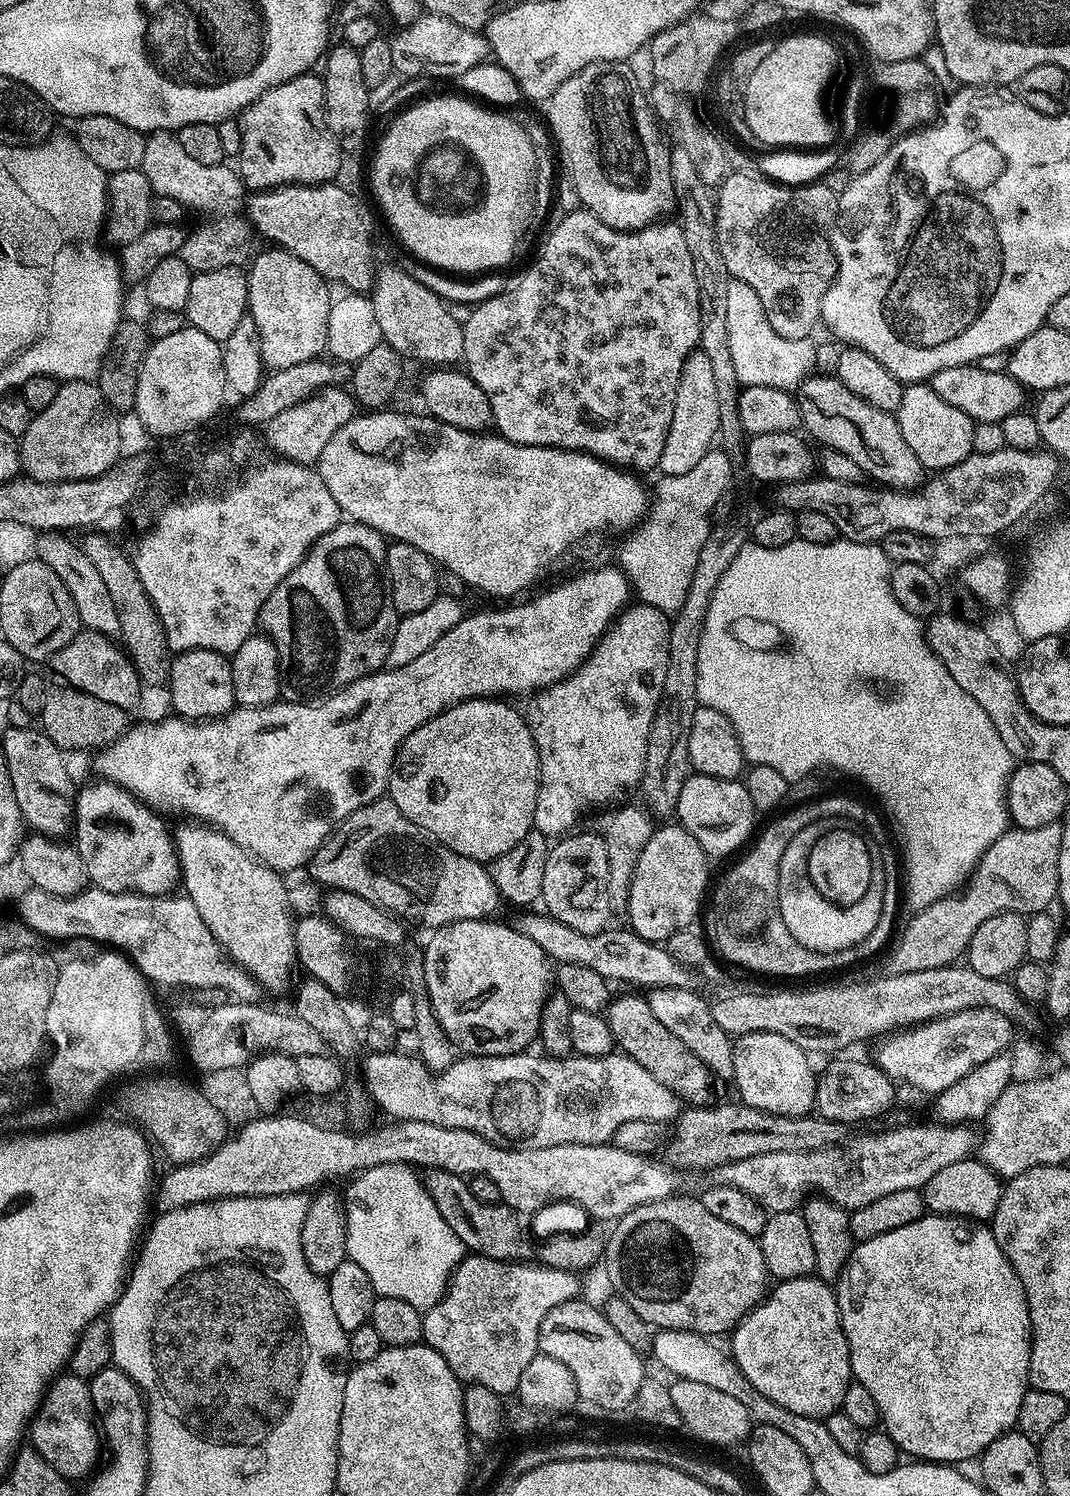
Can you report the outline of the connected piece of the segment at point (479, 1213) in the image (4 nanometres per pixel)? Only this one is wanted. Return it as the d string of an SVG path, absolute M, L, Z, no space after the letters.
M427 1169L423 1182L424 1187L428 1189L430 1198L434 1198L434 1206L438 1206L438 1214L442 1214L442 1218L446 1218L446 1226L450 1226L450 1230L454 1230L454 1234L458 1234L458 1238L464 1243L464 1247L469 1253L494 1258L495 1260L511 1260L513 1262L527 1257L524 1255L528 1252L528 1244L524 1241L523 1230L520 1229L521 1217L513 1208L508 1207L503 1202L487 1204L478 1198L474 1198L474 1194L468 1188L468 1180L463 1176L450 1174L446 1170Z

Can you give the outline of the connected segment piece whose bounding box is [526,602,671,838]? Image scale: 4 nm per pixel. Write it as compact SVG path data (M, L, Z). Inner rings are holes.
M643 602L634 604L612 621L575 672L557 684L539 689L529 699L533 700L528 712L526 708L526 719L540 763L540 799L536 801L532 827L546 837L560 838L571 833L583 812L614 799L627 788L635 789L643 778L647 734L663 695L671 630L669 617L661 609Z

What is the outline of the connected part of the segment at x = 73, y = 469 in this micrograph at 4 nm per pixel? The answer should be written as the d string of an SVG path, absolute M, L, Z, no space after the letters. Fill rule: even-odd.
M92 380L61 383L54 402L31 417L20 441L20 467L33 480L47 484L61 480L92 480L102 476L121 459L120 424Z

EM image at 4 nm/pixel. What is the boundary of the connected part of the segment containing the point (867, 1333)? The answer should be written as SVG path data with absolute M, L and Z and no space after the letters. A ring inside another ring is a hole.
M925 1214L918 1222L910 1222L910 1226L890 1230L890 1234L878 1234L878 1238L861 1240L853 1247L848 1264L844 1267L834 1291L842 1330L846 1334L850 1350L853 1381L866 1386L866 1391L873 1396L883 1431L888 1432L890 1438L894 1438L901 1453L908 1455L909 1452L912 1455L909 1457L919 1458L924 1462L975 1461L984 1453L986 1446L994 1442L994 1438L1016 1428L1018 1410L1022 1410L1022 1398L1030 1387L1028 1367L1032 1349L1032 1327L1022 1282L1018 1282L1014 1266L1010 1266L1006 1254L1002 1254L1002 1246L998 1246L991 1227L981 1226L976 1222L967 1224L963 1219L954 1216Z

